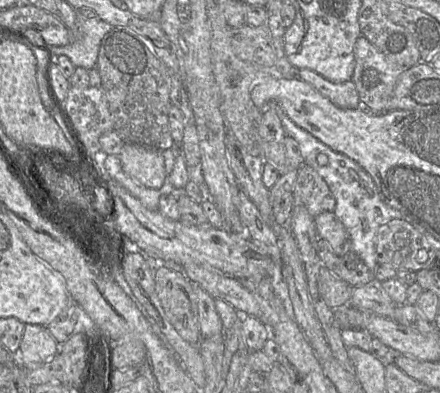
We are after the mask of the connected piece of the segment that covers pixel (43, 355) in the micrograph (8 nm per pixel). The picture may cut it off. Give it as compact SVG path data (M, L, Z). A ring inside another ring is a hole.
M25 324L17 360L24 368L36 368L57 354L57 341L45 326Z

